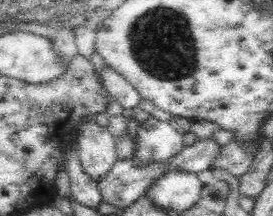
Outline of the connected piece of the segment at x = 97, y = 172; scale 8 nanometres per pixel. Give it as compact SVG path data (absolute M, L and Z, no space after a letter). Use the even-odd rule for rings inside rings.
M84 122L76 133L75 142L78 146L80 163L85 173L93 180L107 174L113 168L116 157L116 138L107 127L101 127L97 122Z

